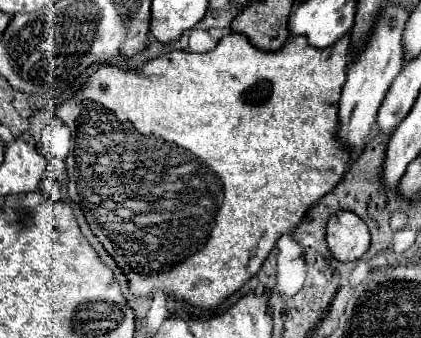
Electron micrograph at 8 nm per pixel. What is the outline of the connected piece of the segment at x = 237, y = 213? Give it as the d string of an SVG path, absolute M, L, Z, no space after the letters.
M231 33L223 37L213 51L207 53L171 51L153 61L147 61L143 67L133 71L101 65L89 77L83 89L57 109L57 115L71 129L71 151L67 155L69 197L83 209L91 231L127 273L131 293L147 295L155 291L167 291L195 307L217 307L261 269L277 239L297 227L307 209L345 179L353 153L339 141L335 133L339 131L339 97L347 77L349 51L349 35L341 37L327 49L315 49L307 43L307 37L297 35L289 39L279 51L261 51L251 45L247 35L243 37L243 33Z

